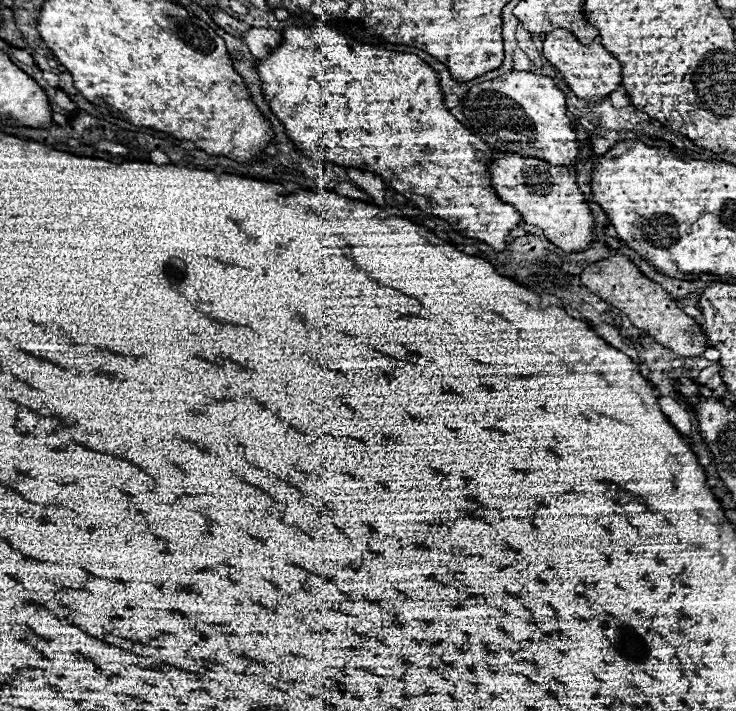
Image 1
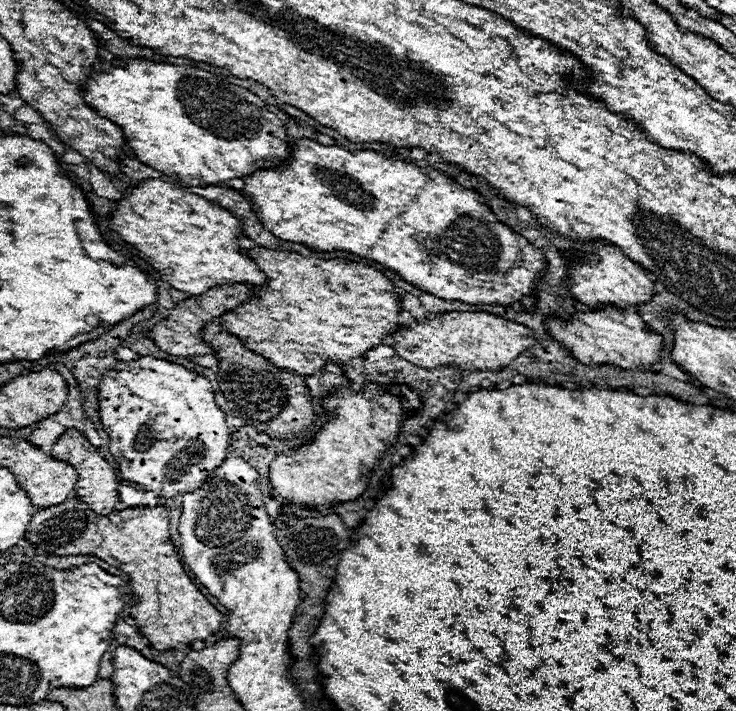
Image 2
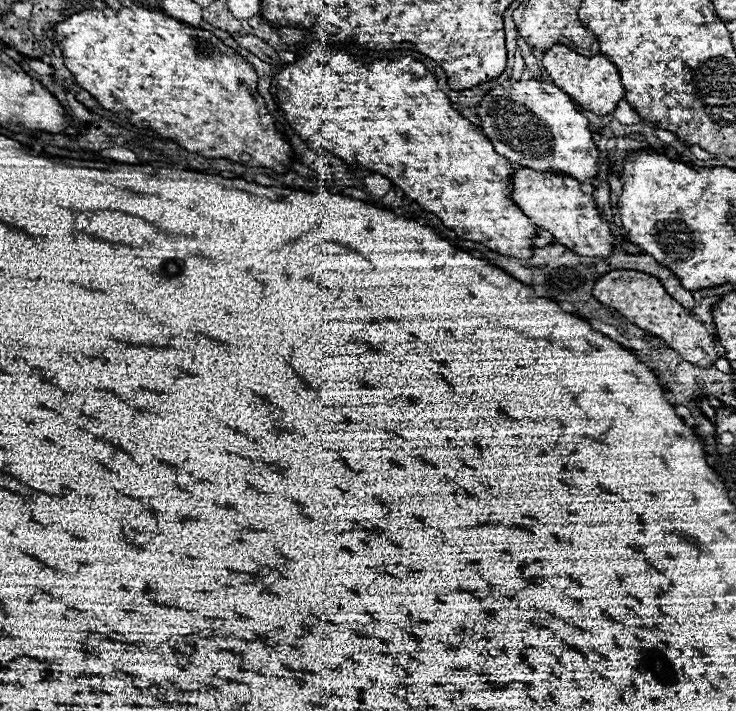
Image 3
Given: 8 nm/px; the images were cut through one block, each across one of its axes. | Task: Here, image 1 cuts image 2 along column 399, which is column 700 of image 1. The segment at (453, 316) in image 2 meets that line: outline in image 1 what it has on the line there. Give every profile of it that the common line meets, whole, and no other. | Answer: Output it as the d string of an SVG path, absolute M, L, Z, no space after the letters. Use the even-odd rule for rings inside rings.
M614 254L610 258L588 264L582 270L580 280L592 294L598 294L604 302L608 302L614 308L622 310L636 328L640 328L642 332L652 336L658 344L662 344L664 348L676 352L678 356L702 356L702 352L706 350L704 332L700 330L696 320L692 316L684 314L676 306L674 298L660 284L648 280L634 266L634 262L628 256Z

